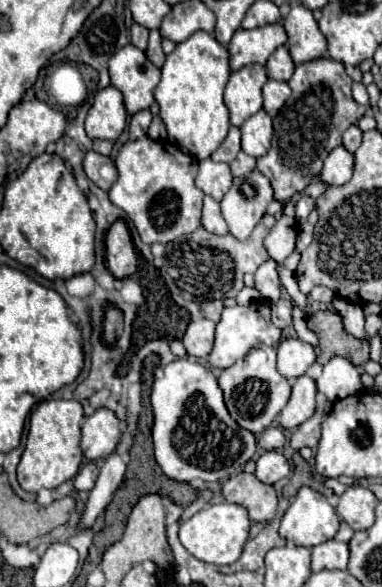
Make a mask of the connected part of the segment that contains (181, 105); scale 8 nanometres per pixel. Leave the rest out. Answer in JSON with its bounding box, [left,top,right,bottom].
[155,31,231,161]

